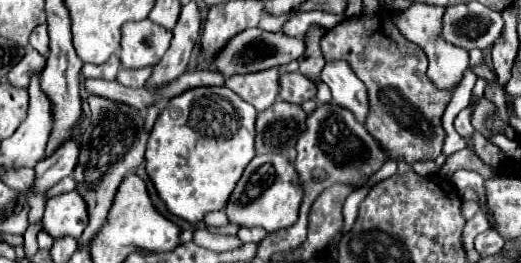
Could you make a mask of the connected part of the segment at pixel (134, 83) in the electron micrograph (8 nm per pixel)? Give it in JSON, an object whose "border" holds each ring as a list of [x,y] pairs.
{"border":[[[121,68],[117,74],[117,82],[127,86],[127,88],[143,88],[147,78],[151,76],[151,68],[141,68],[141,70],[125,70]]]}

